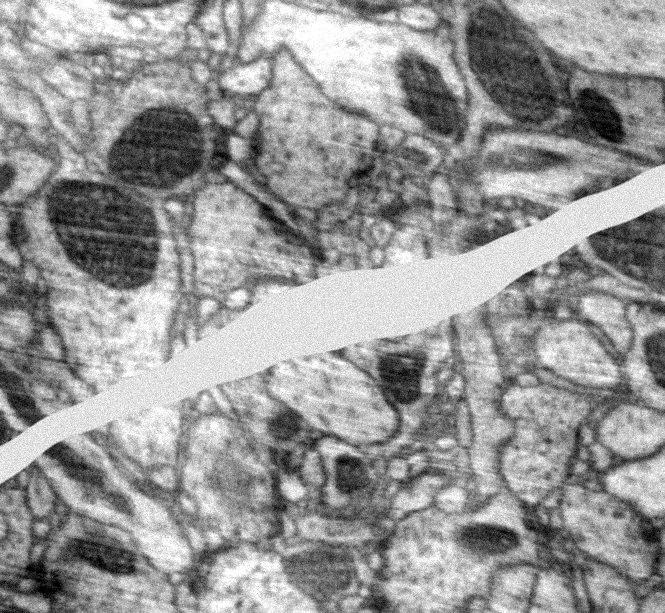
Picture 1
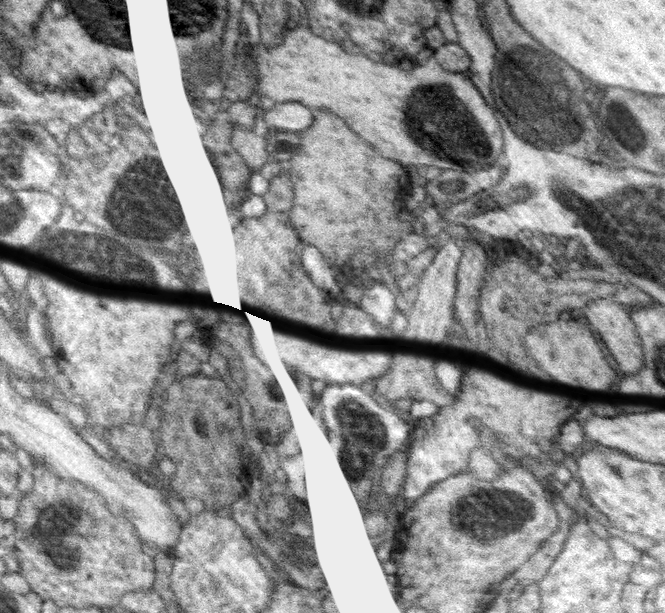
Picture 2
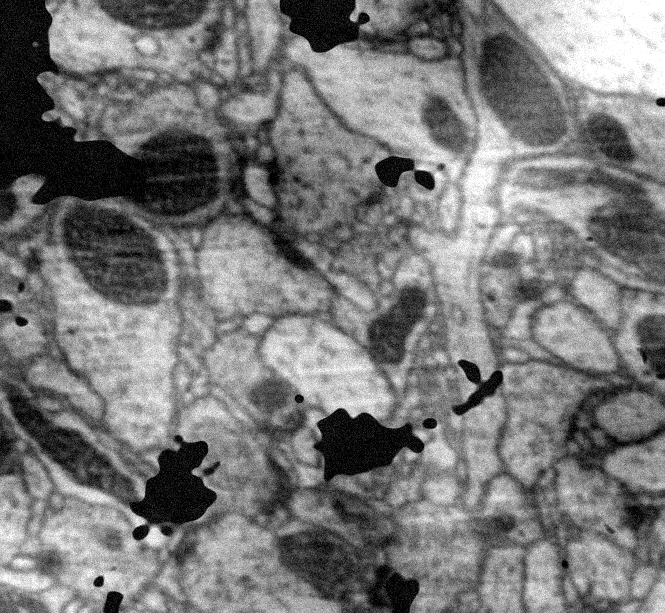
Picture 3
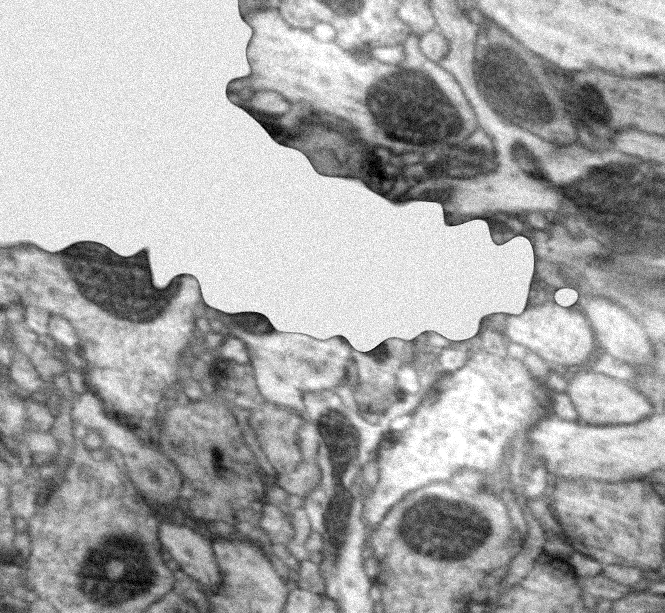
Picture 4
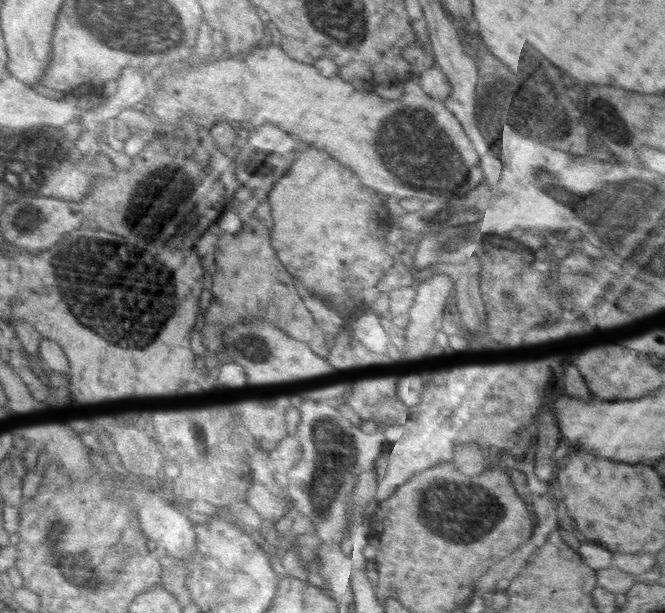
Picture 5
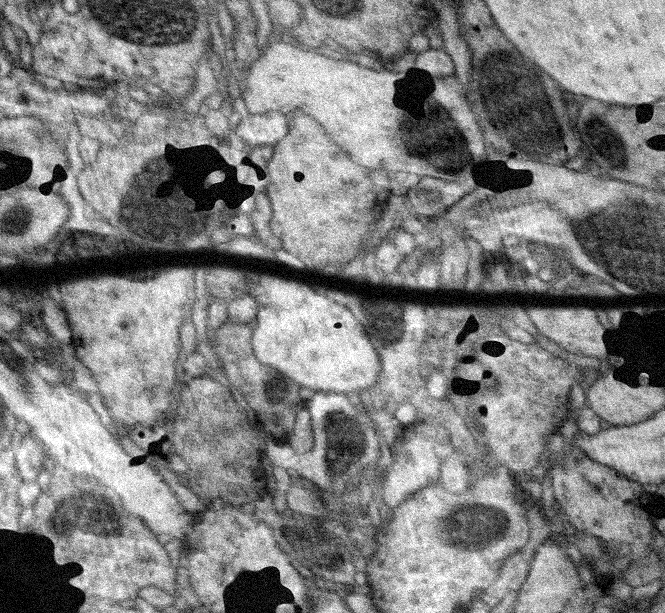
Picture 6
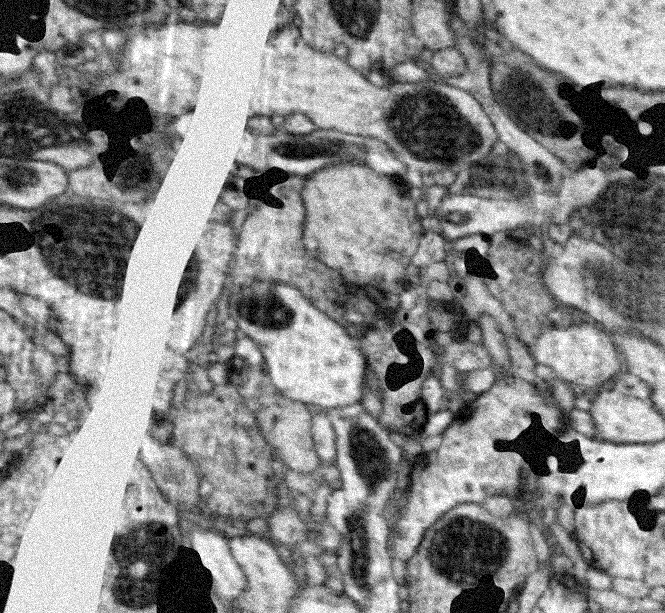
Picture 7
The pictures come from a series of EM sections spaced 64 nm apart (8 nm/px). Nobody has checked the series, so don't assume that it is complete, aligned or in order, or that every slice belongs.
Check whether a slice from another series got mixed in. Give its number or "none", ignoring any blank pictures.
none

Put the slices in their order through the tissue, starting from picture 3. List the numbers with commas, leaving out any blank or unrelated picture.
3, 1, 6, 2, 5, 4, 7

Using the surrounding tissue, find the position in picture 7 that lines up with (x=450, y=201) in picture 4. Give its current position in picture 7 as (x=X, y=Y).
(x=478, y=221)

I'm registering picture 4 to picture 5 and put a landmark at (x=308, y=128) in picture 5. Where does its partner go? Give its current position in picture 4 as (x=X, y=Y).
(x=305, y=89)

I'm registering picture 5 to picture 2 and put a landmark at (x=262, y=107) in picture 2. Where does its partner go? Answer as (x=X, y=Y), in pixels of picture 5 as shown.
(x=237, y=126)

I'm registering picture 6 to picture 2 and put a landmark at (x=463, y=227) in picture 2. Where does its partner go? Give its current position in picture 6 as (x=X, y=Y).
(x=444, y=236)

